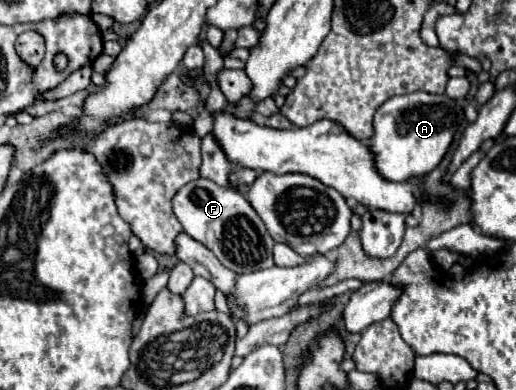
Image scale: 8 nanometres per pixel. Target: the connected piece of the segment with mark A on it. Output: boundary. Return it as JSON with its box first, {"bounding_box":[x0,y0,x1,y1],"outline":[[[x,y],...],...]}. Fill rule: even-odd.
{"bounding_box":[369,92,463,182],"outline":[[[413,92],[389,98],[381,108],[377,108],[373,118],[373,136],[369,138],[369,150],[377,172],[389,182],[423,178],[441,162],[461,122],[463,110],[445,94]]]}

